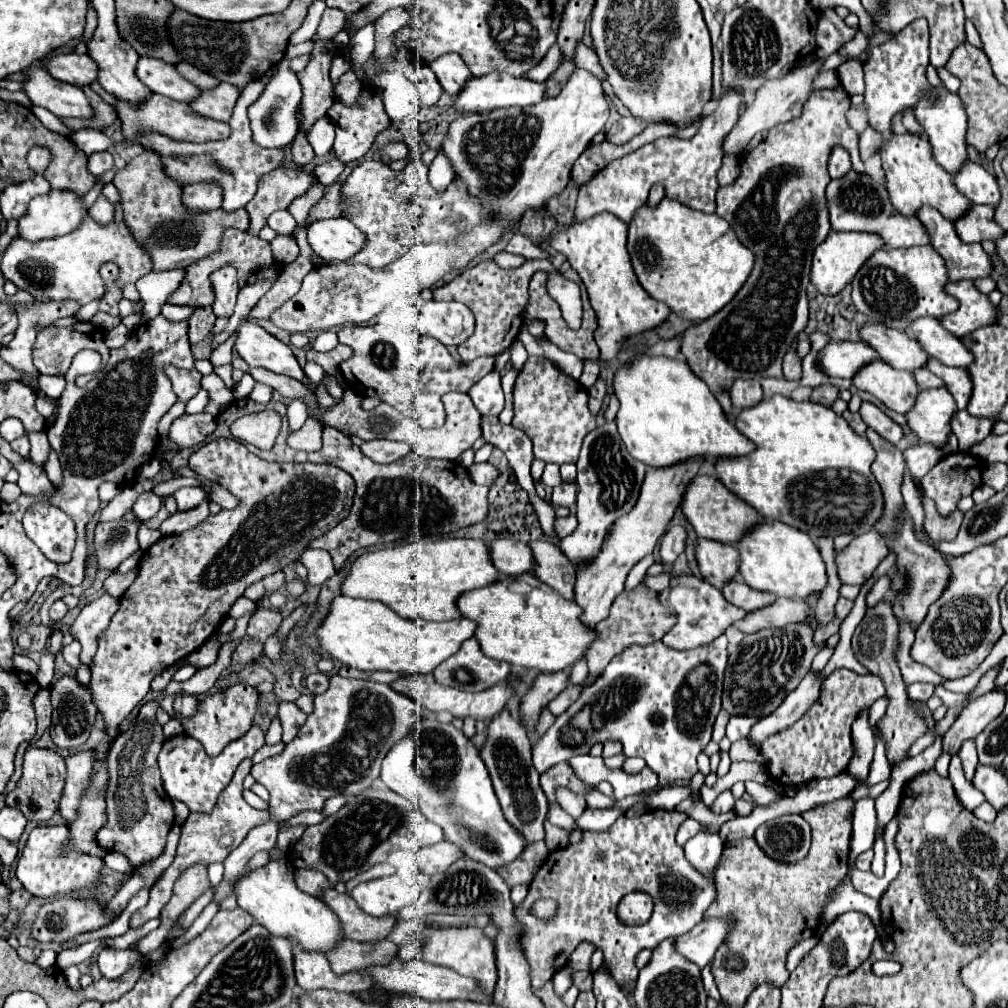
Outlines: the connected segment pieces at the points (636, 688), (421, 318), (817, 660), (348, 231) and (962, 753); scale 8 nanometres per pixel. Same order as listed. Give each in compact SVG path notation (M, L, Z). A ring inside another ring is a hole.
M725 634L693 650L673 650L663 642L625 648L625 652L619 652L607 664L605 672L583 690L581 698L557 716L545 736L533 742L533 766L543 774L563 760L587 754L595 742L617 740L623 744L625 756L639 756L647 762L659 776L659 786L693 778L697 772L695 758L709 744L713 722L721 710L727 656ZM601 700L603 722L595 728L595 704ZM585 706L591 706L591 722L575 722L575 714ZM653 714L659 714L663 724L655 726L655 722L651 722Z
M429 300L417 314L417 332L437 338L445 346L459 346L475 328L473 312L461 302Z
M823 648L814 658L810 670L823 670L829 661L830 657L834 653L833 648Z
M345 218L307 224L307 240L313 252L325 260L347 260L365 244L365 234Z
M967 740L965 744L961 744L957 756L959 756L961 762L963 762L963 770L965 770L967 782L973 782L973 774L975 774L975 768L977 768L977 764L979 764L979 760L977 760L977 750L975 750L975 740Z

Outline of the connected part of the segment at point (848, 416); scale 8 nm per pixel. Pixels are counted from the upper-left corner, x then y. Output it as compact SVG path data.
M847 410L847 412L843 414L843 418L847 420L847 424L849 424L857 434L861 434L861 436L865 434L867 426L865 426L865 422L861 420L861 416L859 416L859 414L853 414L853 412L849 412L849 410Z

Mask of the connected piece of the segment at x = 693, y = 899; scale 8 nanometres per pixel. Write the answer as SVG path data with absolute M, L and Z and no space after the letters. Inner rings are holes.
M649 810L641 816L621 816L607 832L585 830L577 844L555 850L535 874L529 894L515 908L519 922L525 928L523 952L531 964L531 986L543 988L557 970L567 966L567 960L577 944L589 940L605 952L605 962L623 986L637 978L635 958L643 948L655 948L661 940L681 936L703 920L703 914L717 898L715 880L701 876L689 866L683 848L676 842L677 828L687 818L671 810ZM629 892L649 892L655 902L649 922L643 926L621 926L615 908ZM539 898L557 902L557 912L549 920L531 914Z

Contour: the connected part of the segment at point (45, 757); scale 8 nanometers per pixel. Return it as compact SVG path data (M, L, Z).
M29 746L25 752L25 762L23 762L23 776L17 782L17 788L7 794L7 806L21 810L23 816L29 822L39 822L47 824L49 818L57 812L59 808L59 798L65 786L65 760L61 754L49 748L37 748Z

